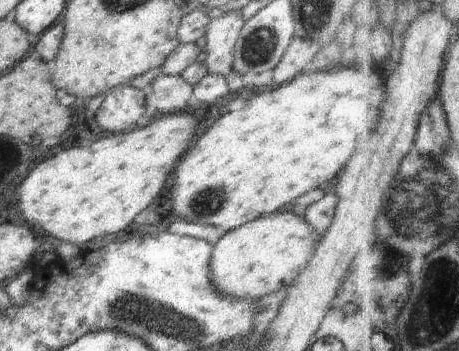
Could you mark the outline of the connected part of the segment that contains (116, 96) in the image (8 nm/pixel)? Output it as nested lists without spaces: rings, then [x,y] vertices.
[[[121,85],[104,95],[101,106],[96,110],[95,120],[101,133],[127,132],[137,127],[137,120],[149,109],[146,96],[139,88]]]

